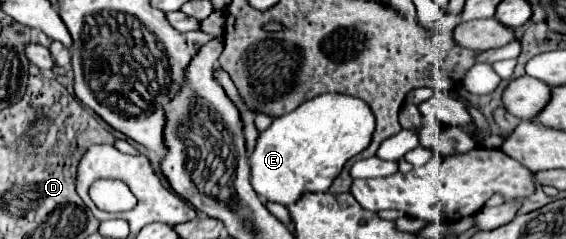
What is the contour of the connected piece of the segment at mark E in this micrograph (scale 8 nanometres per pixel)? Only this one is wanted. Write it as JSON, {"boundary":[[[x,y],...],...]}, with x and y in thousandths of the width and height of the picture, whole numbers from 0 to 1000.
{"boundary":[[[601,393],[558,402],[527,444],[519,469],[484,494],[477,536],[456,569],[452,619],[442,644],[442,703],[445,703],[442,770],[466,845],[491,845],[498,862],[512,862],[548,803],[580,803],[583,770],[601,728],[611,669],[636,644],[654,603],[657,552],[661,552],[661,477],[654,469],[647,427],[629,418],[625,402],[618,410]]]}

